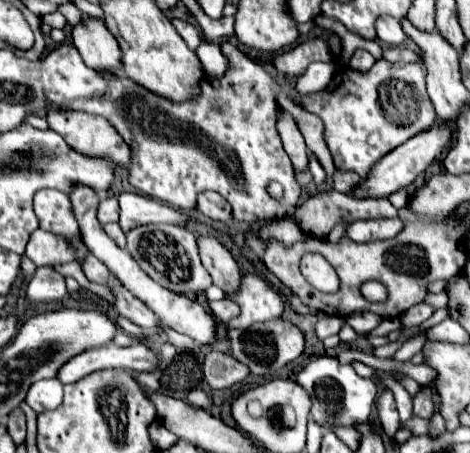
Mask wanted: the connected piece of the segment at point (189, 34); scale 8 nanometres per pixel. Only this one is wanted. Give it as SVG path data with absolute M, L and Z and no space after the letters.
M174 18L171 20L175 29L181 35L183 40L186 42L187 46L195 52L195 49L199 46L202 39L199 32L190 23L179 18Z

